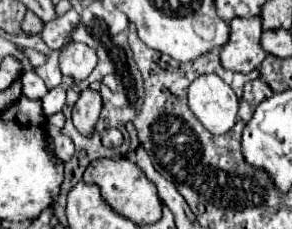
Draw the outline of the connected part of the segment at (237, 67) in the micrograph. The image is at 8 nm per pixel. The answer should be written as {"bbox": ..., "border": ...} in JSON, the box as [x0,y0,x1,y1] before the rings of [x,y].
{"bbox":[221,19,265,73],"border":[[[231,19],[229,23],[229,41],[221,47],[221,65],[223,69],[235,73],[249,73],[261,65],[265,51],[259,45],[261,39],[261,19]]]}

